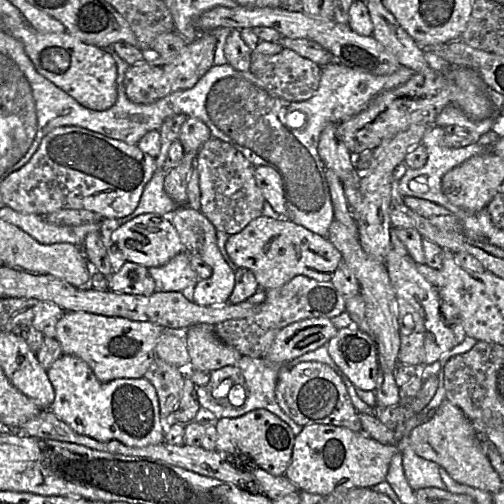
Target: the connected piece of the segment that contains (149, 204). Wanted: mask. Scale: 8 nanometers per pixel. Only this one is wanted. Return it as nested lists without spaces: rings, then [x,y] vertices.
[[[164,170],[156,171],[151,180],[146,184],[143,193],[141,195],[139,204],[137,208],[132,213],[134,218],[141,214],[153,213],[160,216],[169,216],[178,206],[187,206],[187,205],[178,205],[175,203],[165,192],[164,190],[164,180],[166,177],[166,172]]]

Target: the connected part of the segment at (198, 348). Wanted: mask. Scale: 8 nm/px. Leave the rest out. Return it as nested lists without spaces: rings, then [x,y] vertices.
[[[195,324],[182,332],[190,358],[186,371],[211,372],[236,364],[242,357],[235,348],[220,341],[212,327],[206,324]]]

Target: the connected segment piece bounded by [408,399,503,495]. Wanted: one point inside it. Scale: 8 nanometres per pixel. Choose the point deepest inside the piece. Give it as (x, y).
(448, 438)

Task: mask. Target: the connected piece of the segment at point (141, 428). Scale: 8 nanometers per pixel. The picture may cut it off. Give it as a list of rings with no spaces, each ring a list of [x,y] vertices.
[[[69,354],[58,358],[46,373],[55,392],[48,410],[75,432],[101,442],[116,440],[130,447],[164,441],[167,423],[160,416],[156,391],[144,377],[101,383],[86,362]]]

